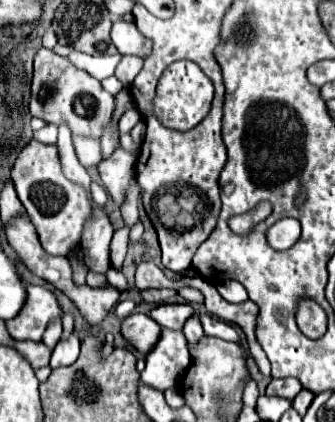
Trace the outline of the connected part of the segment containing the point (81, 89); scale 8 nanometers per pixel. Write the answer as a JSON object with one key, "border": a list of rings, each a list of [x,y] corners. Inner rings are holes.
{"border":[[[41,47],[35,55],[29,111],[33,117],[43,119],[45,123],[53,123],[57,127],[63,123],[69,125],[71,135],[101,139],[103,129],[113,113],[113,95],[109,95],[87,71],[71,65],[67,57],[59,57],[51,49]],[[87,109],[91,109],[91,113]]]}

